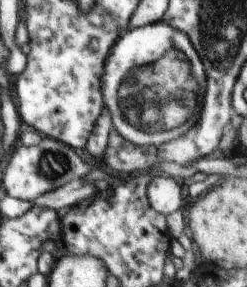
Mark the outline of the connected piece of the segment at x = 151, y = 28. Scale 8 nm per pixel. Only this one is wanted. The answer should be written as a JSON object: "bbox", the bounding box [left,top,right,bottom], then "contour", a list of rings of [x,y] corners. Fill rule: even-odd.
{"bbox":[102,21,206,147],"contour":[[[160,21],[125,30],[114,42],[104,62],[102,97],[106,109],[112,115],[114,129],[124,139],[130,141],[134,147],[160,146],[184,135],[197,123],[204,105],[206,83],[204,65],[188,36]]]}

